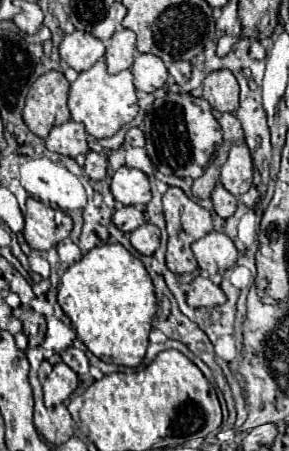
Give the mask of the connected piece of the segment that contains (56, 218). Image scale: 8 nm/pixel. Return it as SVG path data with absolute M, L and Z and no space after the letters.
M28 198L26 200L26 226L24 238L34 250L48 250L68 238L72 230L72 218L62 210L54 210L48 204Z

